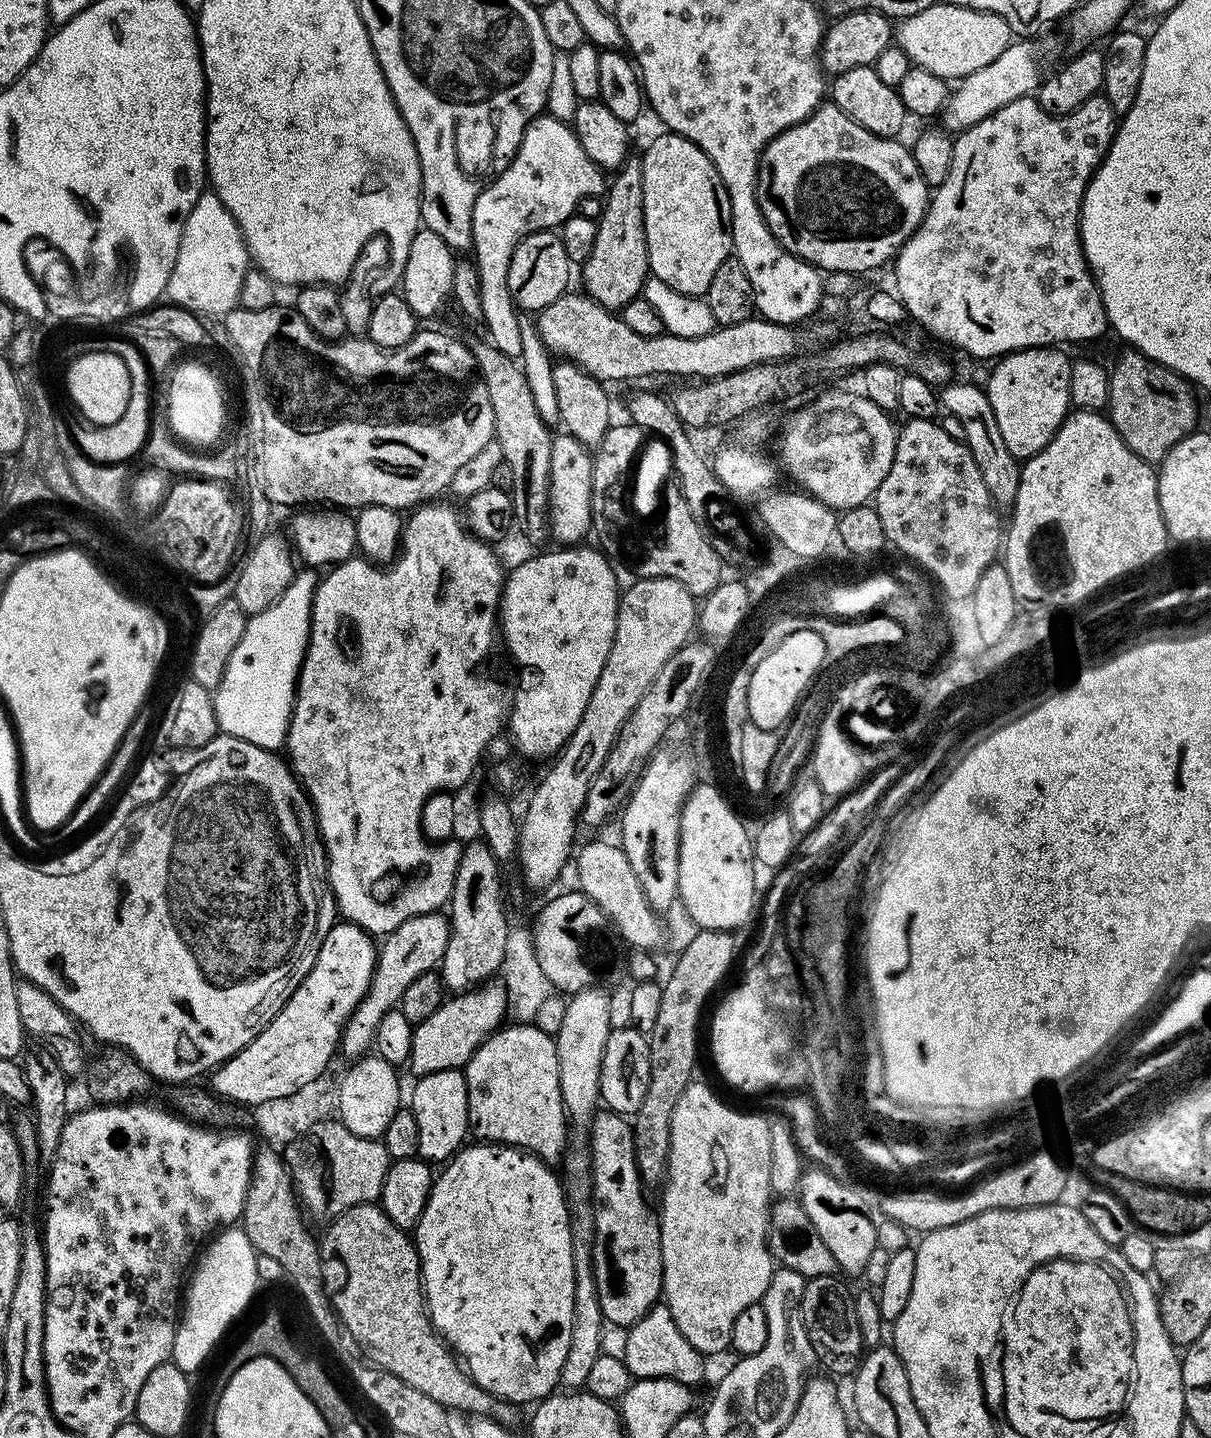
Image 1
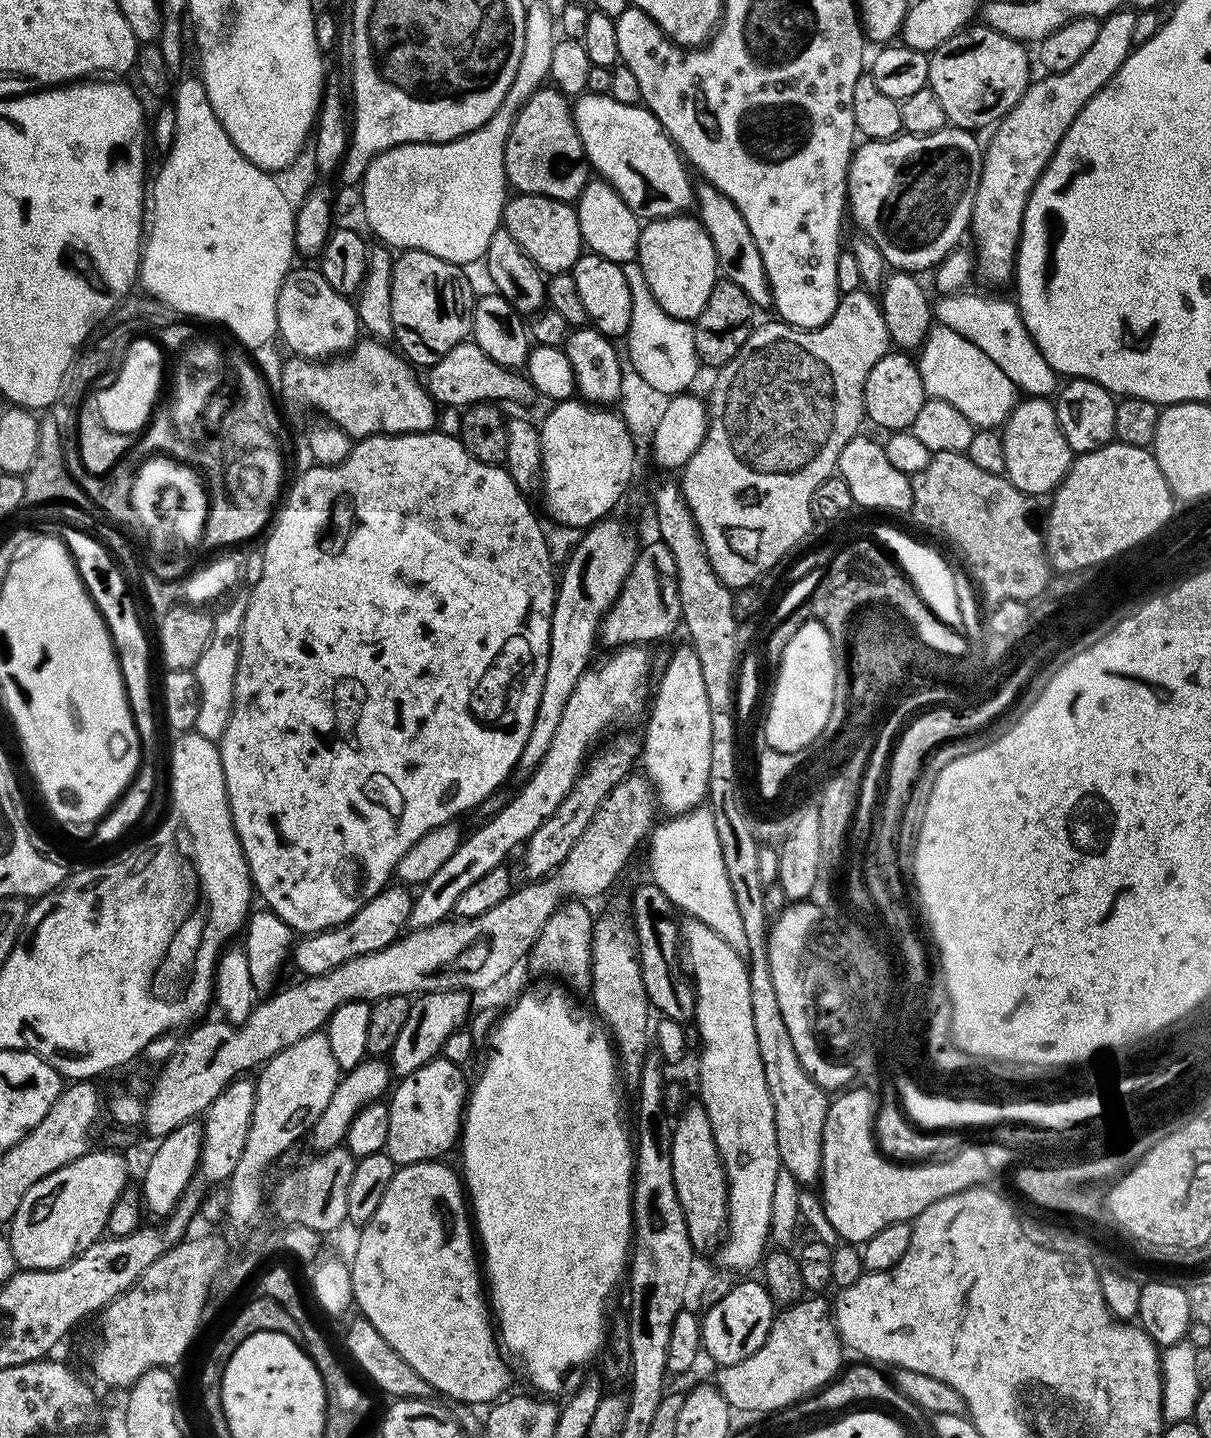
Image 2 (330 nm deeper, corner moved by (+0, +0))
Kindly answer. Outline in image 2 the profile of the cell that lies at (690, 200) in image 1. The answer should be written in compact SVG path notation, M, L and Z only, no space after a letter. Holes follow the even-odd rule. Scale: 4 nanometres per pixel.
M692 214L649 219L640 229L636 254L658 306L674 318L695 322L718 279L714 242L710 242L699 219Z

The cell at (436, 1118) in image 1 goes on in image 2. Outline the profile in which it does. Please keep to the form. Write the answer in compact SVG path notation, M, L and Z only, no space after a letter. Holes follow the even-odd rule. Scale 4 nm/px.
M437 1058L418 1066L414 1074L403 1077L400 1085L397 1083L391 1089L392 1100L387 1101L390 1134L386 1151L397 1166L440 1160L457 1147L470 1091L469 1081L464 1081L460 1068L463 1067L455 1060Z

